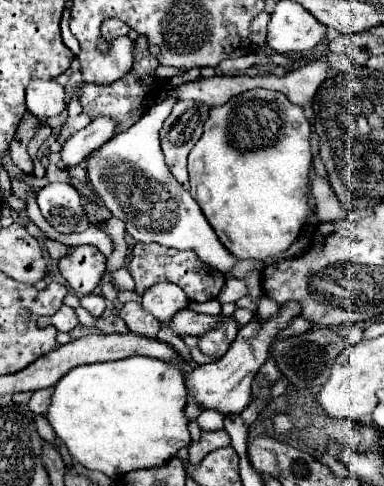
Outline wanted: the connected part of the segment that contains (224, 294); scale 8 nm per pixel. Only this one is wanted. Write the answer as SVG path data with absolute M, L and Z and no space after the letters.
M227 279L227 283L225 283L225 287L223 287L223 291L219 293L219 301L221 303L233 303L233 301L237 301L237 299L241 299L241 297L245 297L249 293L249 289L247 289L247 283L243 281L243 279Z

